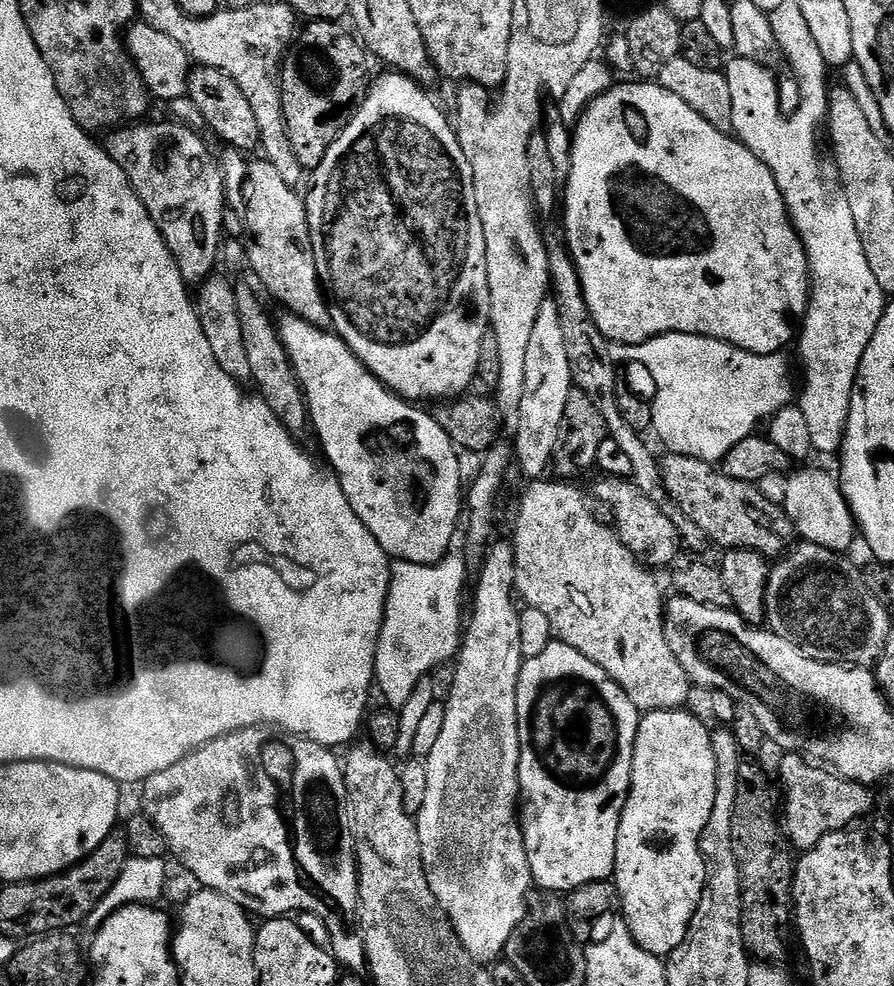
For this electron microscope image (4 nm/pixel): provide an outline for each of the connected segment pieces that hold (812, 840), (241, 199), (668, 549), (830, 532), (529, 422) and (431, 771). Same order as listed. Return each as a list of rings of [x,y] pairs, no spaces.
[[[789,752],[783,758],[779,780],[782,785],[782,820],[789,841],[797,849],[800,847],[801,853],[818,846],[826,834],[851,829],[855,820],[862,819],[871,810],[871,787],[846,780],[796,752]]]
[[[260,158],[260,161],[249,170],[242,161],[236,160],[226,168],[226,200],[229,205],[240,208],[244,215],[244,224],[248,227],[248,232],[252,235],[252,245],[248,248],[248,260],[252,263],[252,268],[256,271],[258,279],[264,283],[263,291],[269,297],[273,296],[280,304],[285,304],[287,311],[291,315],[312,324],[315,328],[328,330],[333,327],[332,313],[333,305],[324,301],[326,288],[320,285],[322,280],[322,264],[316,261],[316,244],[312,241],[312,228],[308,225],[308,208],[300,201],[301,193],[295,188],[291,188],[278,174],[278,170],[273,164],[269,164],[267,159]]]
[[[619,476],[600,478],[596,484],[596,500],[597,505],[604,504],[605,510],[612,515],[611,527],[622,543],[645,565],[656,569],[675,562],[676,555],[682,551],[679,531],[675,528],[669,513],[646,497],[631,479]]]
[[[812,466],[801,467],[804,468],[801,472],[793,471],[788,476],[787,497],[782,507],[801,541],[817,544],[832,552],[847,553],[847,548],[858,540],[858,525],[844,496],[841,481],[820,468],[808,467]]]
[[[545,302],[538,316],[538,322],[534,324],[534,335],[530,338],[530,350],[526,354],[526,390],[522,394],[518,417],[520,429],[516,432],[516,444],[514,443],[514,460],[518,465],[518,472],[520,468],[521,474],[528,479],[528,482],[539,481],[543,477],[540,475],[547,468],[549,471],[550,465],[553,463],[556,448],[560,445],[560,438],[564,431],[566,406],[570,402],[570,394],[573,391],[574,381],[563,318],[560,317],[560,309],[555,303]]]
[[[511,543],[491,545],[492,554],[484,566],[480,576],[480,582],[476,586],[476,602],[471,603],[470,619],[466,624],[466,631],[462,637],[462,643],[455,661],[454,669],[456,673],[452,676],[452,693],[446,699],[446,711],[444,713],[444,726],[442,734],[438,736],[438,742],[434,746],[432,753],[426,757],[426,771],[429,782],[427,785],[426,802],[422,805],[422,810],[415,817],[418,836],[424,847],[424,865],[428,870],[428,881],[438,898],[438,902],[444,907],[452,925],[454,926],[458,938],[462,942],[464,949],[476,959],[478,964],[485,966],[499,961],[504,956],[504,948],[510,942],[510,938],[523,925],[528,912],[528,895],[534,892],[534,881],[530,862],[526,854],[524,845],[524,830],[521,817],[518,815],[518,805],[520,799],[520,719],[518,718],[518,682],[520,681],[520,671],[525,662],[524,643],[522,642],[522,626],[520,625],[521,609],[516,608],[512,601],[512,596],[516,592],[516,549]]]

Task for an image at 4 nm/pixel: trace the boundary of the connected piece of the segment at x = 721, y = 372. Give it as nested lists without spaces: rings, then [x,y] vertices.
[[[671,332],[645,344],[612,344],[610,358],[641,364],[656,383],[652,427],[669,453],[723,461],[740,442],[794,400],[787,355],[750,354],[721,340]]]

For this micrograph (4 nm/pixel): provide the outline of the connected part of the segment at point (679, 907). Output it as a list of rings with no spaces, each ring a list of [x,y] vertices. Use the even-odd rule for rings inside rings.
[[[669,710],[666,712],[645,712],[640,717],[640,725],[638,726],[638,734],[636,735],[636,741],[634,742],[634,766],[632,767],[632,789],[628,795],[628,801],[624,807],[624,813],[622,814],[622,822],[620,823],[620,829],[618,830],[618,846],[616,847],[616,871],[614,873],[614,882],[618,886],[620,891],[620,906],[622,909],[623,923],[628,925],[630,934],[634,938],[634,942],[638,942],[638,946],[642,946],[642,950],[646,950],[650,954],[661,958],[667,958],[672,955],[674,950],[678,950],[684,945],[684,941],[688,939],[690,935],[690,929],[693,927],[694,921],[697,919],[700,903],[704,897],[704,890],[708,883],[708,866],[704,863],[704,855],[700,849],[700,837],[703,836],[706,830],[706,824],[710,822],[710,816],[714,810],[714,800],[716,798],[716,758],[714,754],[714,746],[712,745],[712,732],[709,725],[703,724],[696,714],[692,712],[688,713],[688,710]]]

